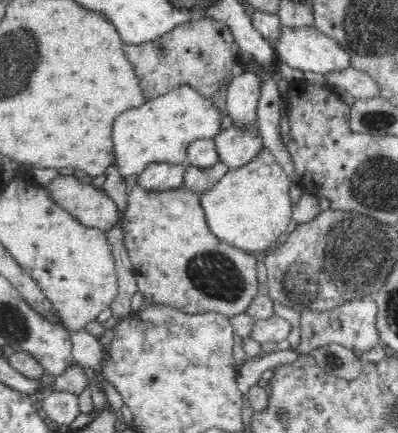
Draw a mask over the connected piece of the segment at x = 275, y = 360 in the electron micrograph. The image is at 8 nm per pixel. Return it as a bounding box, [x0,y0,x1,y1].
[237,350,302,395]

